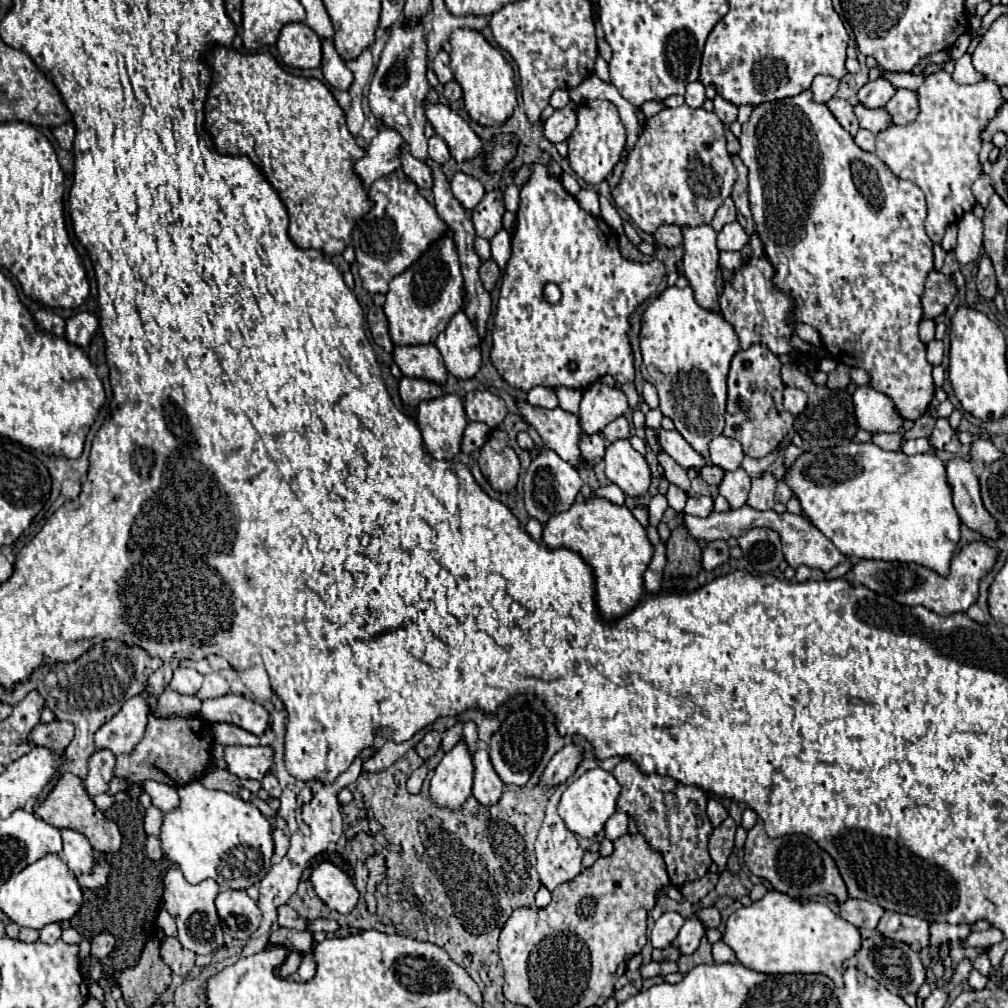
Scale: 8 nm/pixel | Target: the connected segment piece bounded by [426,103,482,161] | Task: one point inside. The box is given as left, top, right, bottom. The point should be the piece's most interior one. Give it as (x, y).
(464, 144)

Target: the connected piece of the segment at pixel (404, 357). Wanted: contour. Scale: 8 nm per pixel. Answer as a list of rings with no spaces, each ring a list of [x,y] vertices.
[[[408,345],[394,349],[394,361],[404,377],[430,379],[438,385],[446,383],[446,367],[440,351],[430,345]]]

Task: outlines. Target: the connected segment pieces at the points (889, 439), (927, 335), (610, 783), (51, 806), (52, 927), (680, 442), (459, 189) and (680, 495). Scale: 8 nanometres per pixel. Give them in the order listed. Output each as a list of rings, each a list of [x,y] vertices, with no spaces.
[[[874,433],[872,441],[886,451],[896,451],[902,447],[902,435],[900,433]]]
[[[924,319],[920,323],[920,339],[924,343],[930,343],[934,339],[934,329],[936,329],[936,323],[932,319]]]
[[[600,767],[590,769],[566,787],[566,791],[562,793],[560,805],[558,805],[558,813],[572,833],[592,839],[598,831],[604,829],[604,823],[608,821],[608,817],[612,817],[616,813],[618,791],[620,791],[620,787],[612,773],[608,773]]]
[[[64,773],[58,781],[58,785],[54,787],[54,791],[48,795],[48,799],[34,811],[38,817],[42,817],[46,823],[58,827],[58,829],[74,829],[82,835],[86,835],[90,839],[90,845],[94,847],[94,851],[98,853],[118,853],[122,849],[122,837],[118,831],[118,825],[114,819],[108,819],[88,797],[84,783],[80,777],[72,775],[72,773]]]
[[[50,923],[50,925],[46,925],[46,927],[40,929],[40,941],[52,945],[52,943],[56,943],[60,939],[60,933],[62,933],[60,925],[58,923]]]
[[[658,429],[658,439],[660,439],[660,445],[662,449],[684,469],[702,469],[706,465],[704,457],[700,453],[696,453],[690,443],[674,429],[674,431],[666,431],[666,429]]]
[[[456,173],[450,181],[450,189],[452,189],[452,195],[462,203],[464,209],[474,209],[486,193],[484,185],[468,173]]]
[[[670,485],[670,489],[668,489],[668,493],[666,493],[666,499],[668,499],[668,505],[674,509],[674,511],[682,511],[684,509],[684,503],[686,503],[686,493],[684,491],[680,491],[676,485]]]

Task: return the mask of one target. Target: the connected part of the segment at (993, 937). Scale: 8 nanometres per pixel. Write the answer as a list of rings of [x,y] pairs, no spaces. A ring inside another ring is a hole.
[[[986,929],[986,931],[978,931],[978,933],[970,933],[966,939],[962,939],[962,947],[978,947],[978,949],[986,949],[992,947],[994,943],[1000,943],[1004,939],[1000,929]]]

